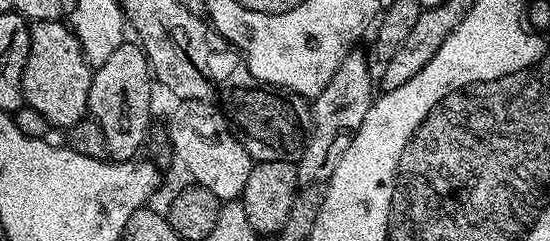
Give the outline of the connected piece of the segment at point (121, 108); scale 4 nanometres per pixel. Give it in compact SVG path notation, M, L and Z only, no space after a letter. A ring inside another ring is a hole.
M131 39L124 40L123 45L117 47L117 51L113 51L113 55L109 55L109 59L105 59L105 63L98 65L92 72L87 112L90 120L96 121L101 131L105 131L110 160L133 161L140 156L139 148L142 147L143 140L147 137L147 128L151 125L151 85L153 86L153 74L147 63L147 54L144 53L142 44Z

